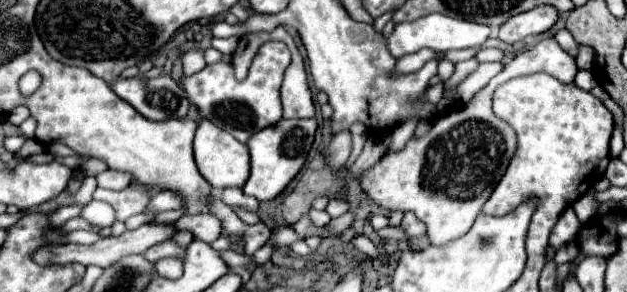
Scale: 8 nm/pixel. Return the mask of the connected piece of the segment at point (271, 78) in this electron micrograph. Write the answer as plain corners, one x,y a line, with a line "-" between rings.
265,43
259,49
257,57
253,59
249,75
243,81
237,81
233,77
233,67
227,61
207,65
203,71
199,71
191,77
183,77
181,81
183,81
183,89
189,97
189,101
197,107
197,111
201,113
203,119
209,119
223,131
231,133
237,141
247,143
247,139
253,133
257,133
281,119
279,89
281,89
283,73
289,67
289,59
291,59
291,55
289,55
289,49
285,47
285,43

